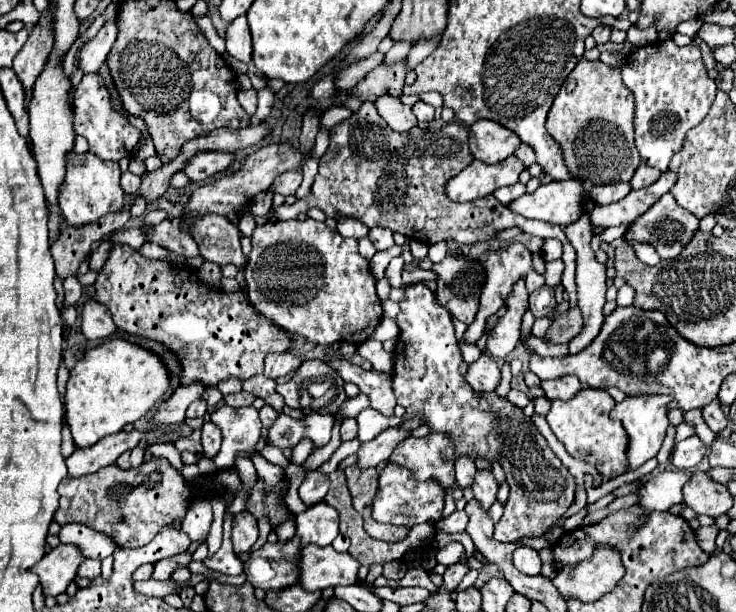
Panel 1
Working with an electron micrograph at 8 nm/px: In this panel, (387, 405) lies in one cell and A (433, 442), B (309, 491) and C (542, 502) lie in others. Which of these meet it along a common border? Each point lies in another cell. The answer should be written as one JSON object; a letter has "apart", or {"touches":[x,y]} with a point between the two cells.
{"A":"apart","B":"apart","C":{"touches":[392,391]}}

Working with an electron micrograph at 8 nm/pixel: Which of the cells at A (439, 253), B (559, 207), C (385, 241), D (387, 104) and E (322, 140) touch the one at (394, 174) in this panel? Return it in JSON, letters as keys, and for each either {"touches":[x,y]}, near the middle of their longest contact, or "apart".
{"A":{"touches":[438,241]},"B":{"touches":[532,218]},"C":{"touches":[384,227]},"D":{"touches":[388,124]},"E":{"touches":[327,145]}}

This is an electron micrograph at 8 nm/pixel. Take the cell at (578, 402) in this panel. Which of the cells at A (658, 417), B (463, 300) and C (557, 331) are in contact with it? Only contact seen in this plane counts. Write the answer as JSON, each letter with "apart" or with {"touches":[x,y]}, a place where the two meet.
{"A":{"touches":[626,433]},"B":"apart","C":"apart"}

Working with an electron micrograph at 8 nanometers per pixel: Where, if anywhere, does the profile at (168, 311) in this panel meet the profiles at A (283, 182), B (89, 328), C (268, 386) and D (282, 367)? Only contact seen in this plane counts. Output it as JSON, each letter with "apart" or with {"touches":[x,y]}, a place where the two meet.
{"A":"apart","B":{"touches":[108,309]},"C":{"touches":[252,375]},"D":{"touches":[269,353]}}

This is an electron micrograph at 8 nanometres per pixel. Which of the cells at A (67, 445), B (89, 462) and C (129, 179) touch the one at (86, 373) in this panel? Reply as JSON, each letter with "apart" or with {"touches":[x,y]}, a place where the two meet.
{"A":{"touches":[70,431]},"B":{"touches":[100,440]},"C":"apart"}

